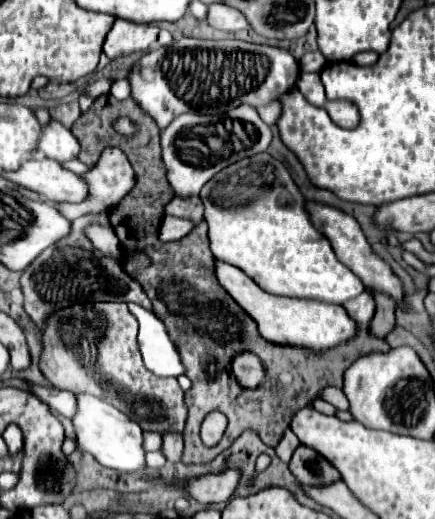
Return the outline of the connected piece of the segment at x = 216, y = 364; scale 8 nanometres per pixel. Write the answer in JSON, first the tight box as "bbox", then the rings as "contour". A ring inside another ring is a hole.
{"bbox":[72,95,390,463],"contour":[[[112,95],[98,97],[88,113],[80,115],[80,119],[72,125],[72,133],[82,147],[78,157],[82,163],[92,165],[92,161],[100,159],[104,147],[118,147],[126,153],[128,161],[136,169],[136,187],[120,201],[120,205],[110,215],[122,247],[140,249],[152,259],[152,267],[140,271],[138,275],[134,275],[134,279],[140,281],[154,305],[154,313],[168,327],[170,339],[178,345],[184,359],[186,375],[194,383],[194,387],[186,391],[188,421],[184,429],[186,447],[182,463],[210,463],[216,455],[228,449],[244,429],[258,431],[260,439],[268,445],[278,443],[284,431],[290,427],[294,413],[316,401],[324,387],[342,389],[342,375],[356,359],[374,351],[390,351],[390,345],[384,339],[376,339],[366,327],[360,329],[358,337],[354,337],[352,341],[346,341],[324,353],[312,353],[300,347],[270,343],[260,337],[254,319],[224,291],[224,287],[220,287],[214,267],[216,259],[208,243],[208,225],[204,221],[194,227],[186,237],[174,243],[162,243],[158,239],[158,213],[164,213],[164,205],[174,197],[174,191],[166,179],[160,155],[160,131],[156,123],[136,105],[134,99],[116,101]],[[120,117],[128,117],[130,121],[134,121],[138,125],[138,133],[128,137],[120,135],[112,127],[112,123]],[[244,351],[258,355],[266,369],[266,379],[256,389],[240,387],[232,373],[232,357]],[[284,373],[290,373],[294,377],[292,387],[284,387],[280,383],[280,377]],[[210,411],[222,411],[228,417],[230,425],[222,441],[214,447],[206,447],[200,441],[200,423]]]}

